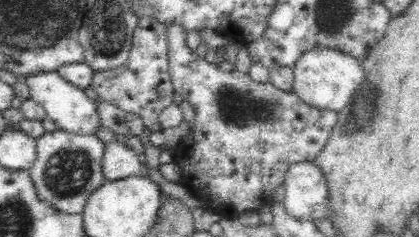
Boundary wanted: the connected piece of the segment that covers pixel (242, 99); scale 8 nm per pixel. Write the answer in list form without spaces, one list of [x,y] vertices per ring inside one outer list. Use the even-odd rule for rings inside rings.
[[[172,20],[165,27],[168,46],[168,74],[174,92],[181,94],[196,111],[195,123],[183,142],[190,146],[180,161],[181,182],[190,188],[207,207],[225,218],[236,218],[239,214],[269,206],[272,192],[282,184],[287,169],[300,161],[313,161],[321,153],[337,122],[337,114],[328,110],[318,110],[301,101],[293,91],[280,91],[269,82],[257,83],[249,74],[238,71],[223,71],[217,63],[209,63],[188,47],[184,26]]]

